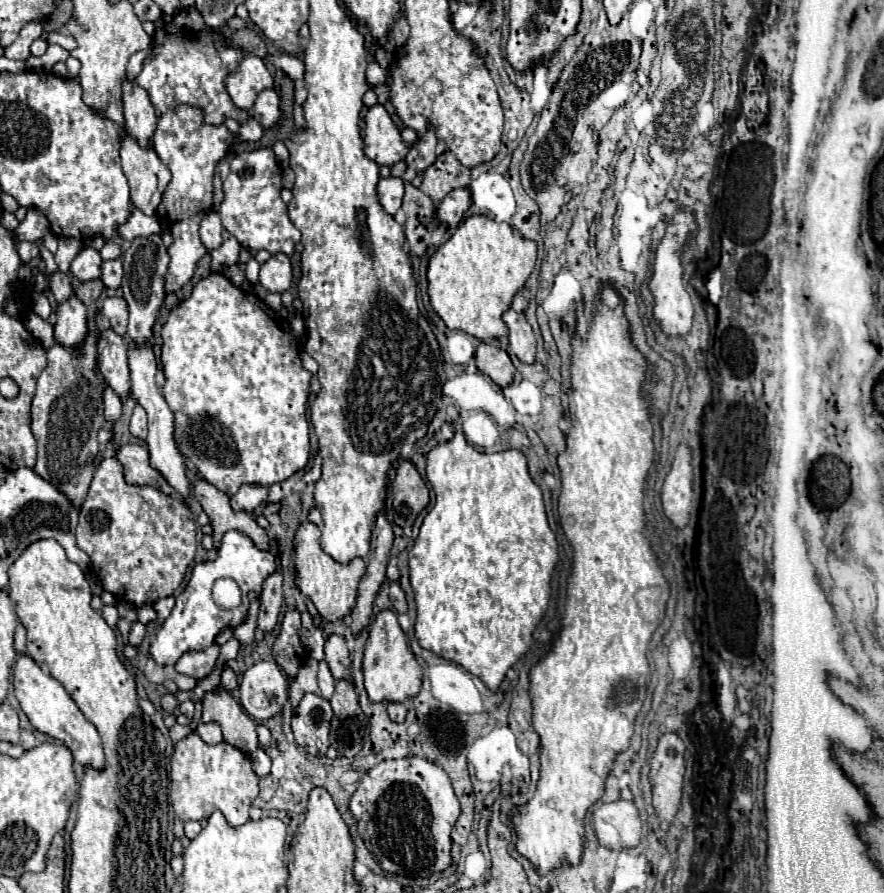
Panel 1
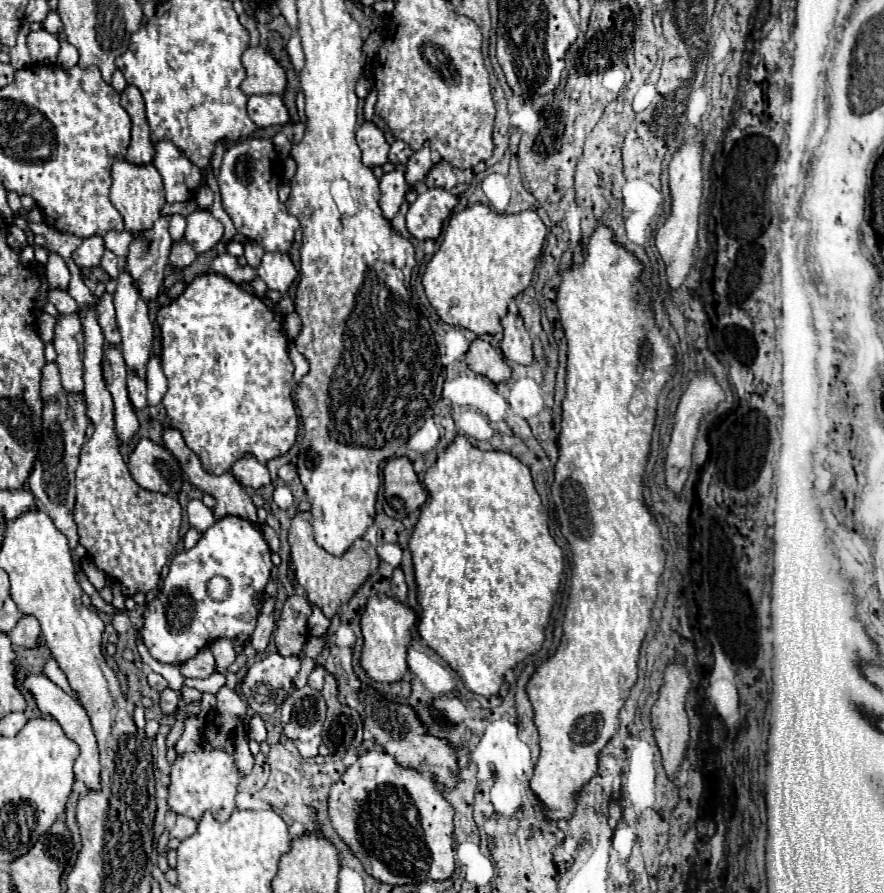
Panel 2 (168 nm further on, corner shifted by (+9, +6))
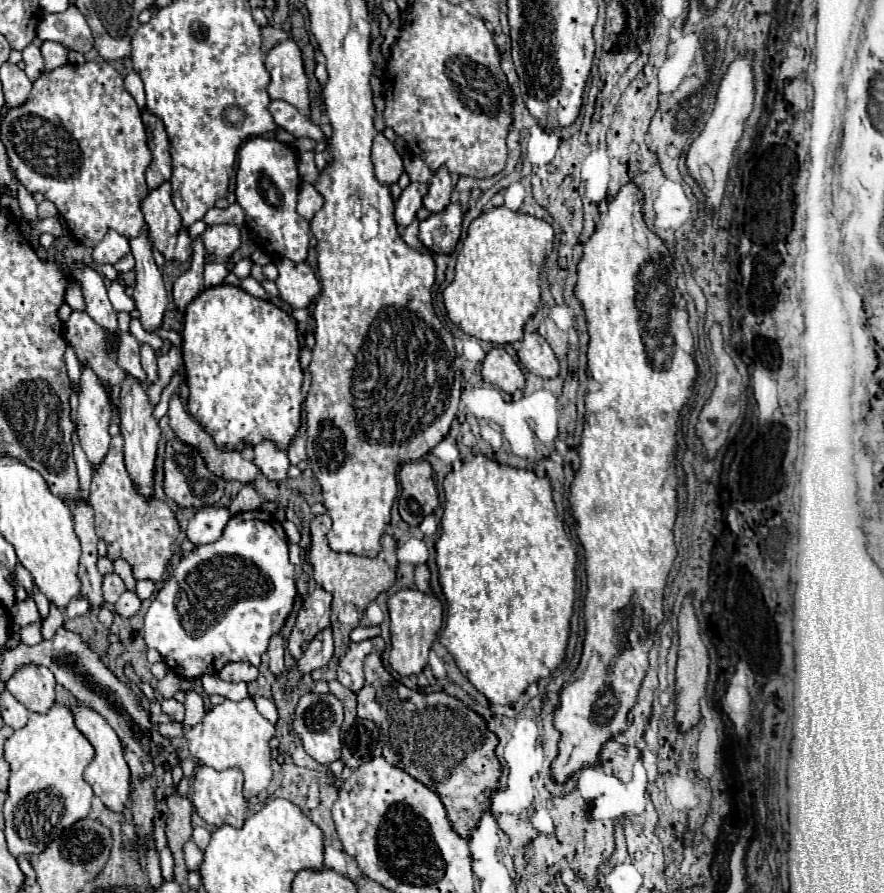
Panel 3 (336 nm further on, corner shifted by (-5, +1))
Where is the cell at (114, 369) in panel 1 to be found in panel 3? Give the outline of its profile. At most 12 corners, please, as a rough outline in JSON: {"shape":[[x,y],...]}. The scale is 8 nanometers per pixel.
{"shape":[[126,375],[118,413],[126,469],[144,497],[160,439],[144,385]]}

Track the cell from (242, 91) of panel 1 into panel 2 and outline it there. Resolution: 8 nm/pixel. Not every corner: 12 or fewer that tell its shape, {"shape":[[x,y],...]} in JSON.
{"shape":[[248,48],[244,94],[282,94],[286,70],[268,50]]}

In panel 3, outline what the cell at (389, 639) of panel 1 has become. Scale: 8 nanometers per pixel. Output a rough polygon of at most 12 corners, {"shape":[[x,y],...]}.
{"shape":[[416,589],[388,599],[390,667],[422,673],[442,603]]}

